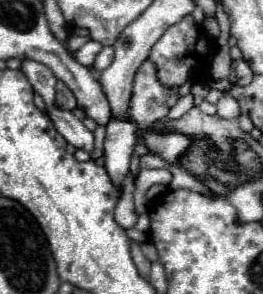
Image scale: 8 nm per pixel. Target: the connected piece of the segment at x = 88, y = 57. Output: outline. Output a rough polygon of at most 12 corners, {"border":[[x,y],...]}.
{"border":[[87,40],[79,50],[71,52],[79,64],[93,66],[101,46]]}

